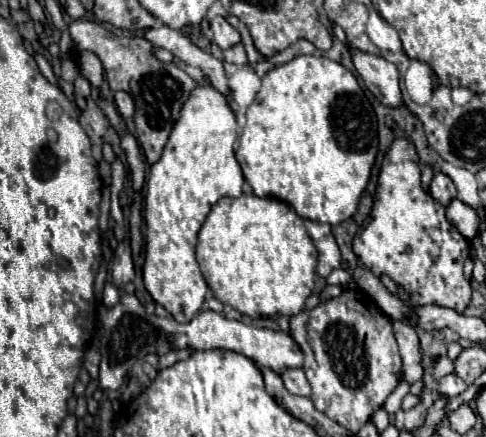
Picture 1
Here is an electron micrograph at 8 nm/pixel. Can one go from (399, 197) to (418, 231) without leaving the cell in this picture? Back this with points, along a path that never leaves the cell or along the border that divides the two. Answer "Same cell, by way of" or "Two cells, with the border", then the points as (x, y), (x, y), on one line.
Same cell, by way of (399, 219)

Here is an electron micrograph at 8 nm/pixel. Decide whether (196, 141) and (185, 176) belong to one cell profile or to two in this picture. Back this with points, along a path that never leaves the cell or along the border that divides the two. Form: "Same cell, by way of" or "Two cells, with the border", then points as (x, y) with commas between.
Same cell, by way of (189, 146)

